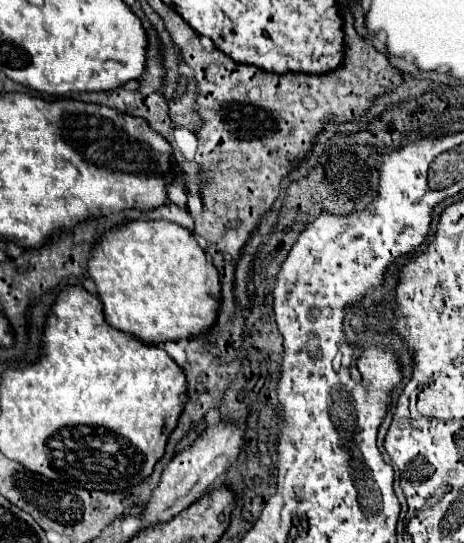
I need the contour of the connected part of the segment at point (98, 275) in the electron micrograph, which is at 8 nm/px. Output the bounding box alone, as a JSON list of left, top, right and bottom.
[88,220,222,346]

